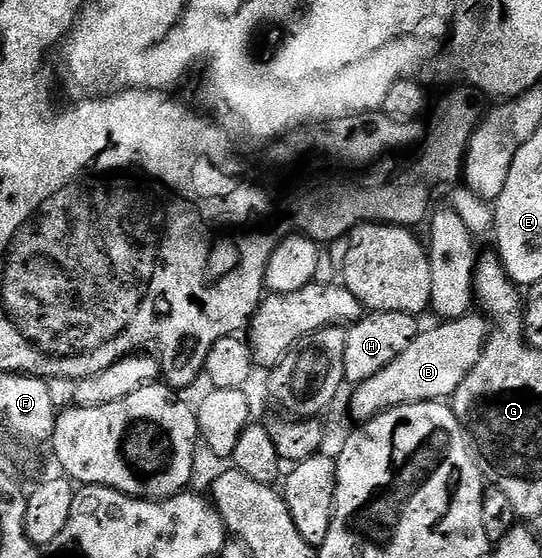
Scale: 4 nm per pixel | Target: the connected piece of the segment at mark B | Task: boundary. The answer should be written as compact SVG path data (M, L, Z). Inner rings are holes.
M469 314L437 325L437 328L432 328L429 332L428 329L421 331L414 342L410 342L410 346L406 346L406 350L394 358L394 362L351 389L353 421L370 420L379 412L403 404L417 404L423 400L444 402L455 394L462 378L466 378L466 374L470 374L478 362L488 340L490 324L483 315Z

